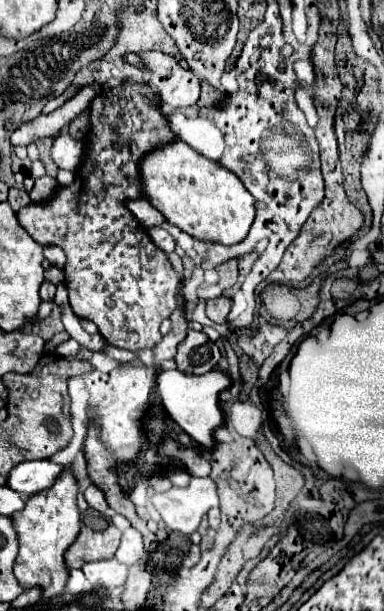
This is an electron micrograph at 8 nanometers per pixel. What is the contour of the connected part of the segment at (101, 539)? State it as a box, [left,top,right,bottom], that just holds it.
[65,524,121,568]

